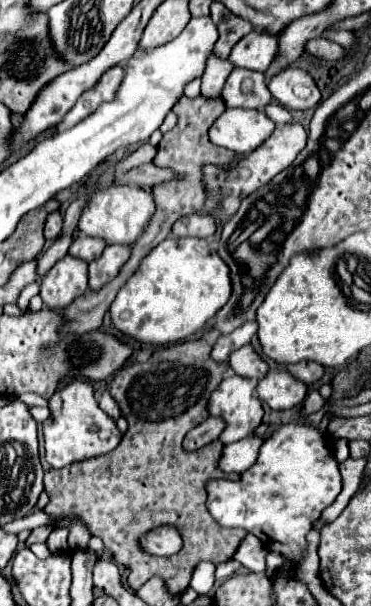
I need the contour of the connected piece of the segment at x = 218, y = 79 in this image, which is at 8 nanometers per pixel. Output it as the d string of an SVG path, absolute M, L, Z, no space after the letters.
M209 53L203 77L201 77L201 93L205 97L213 97L221 93L221 85L225 83L225 79L229 77L229 73L233 71L233 65L227 59L217 57L215 53Z

